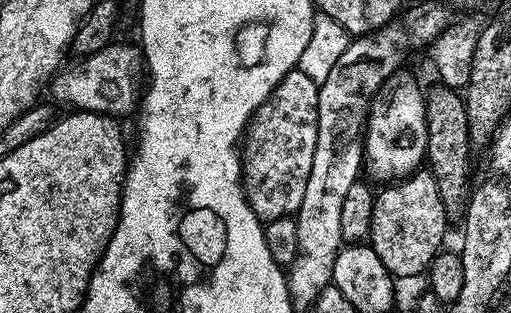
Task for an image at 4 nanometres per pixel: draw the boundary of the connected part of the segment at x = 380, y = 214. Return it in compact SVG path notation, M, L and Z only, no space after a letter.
M418 170L400 182L393 182L382 188L385 189L382 192L378 191L373 201L368 243L375 250L375 254L379 254L379 262L383 262L383 266L387 266L387 270L394 277L417 276L420 272L422 275L443 248L441 239L445 236L447 217L443 198L439 198L439 186L435 186L432 171Z

